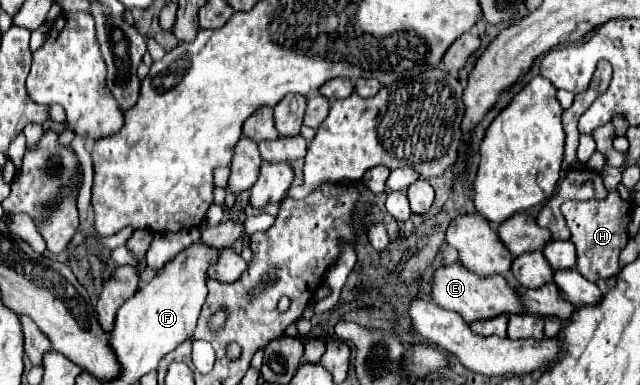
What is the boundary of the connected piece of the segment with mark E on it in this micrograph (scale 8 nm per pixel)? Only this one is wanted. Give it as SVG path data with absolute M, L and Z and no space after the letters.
M462 263L444 265L434 271L432 299L440 307L462 315L462 319L466 323L494 319L494 317L506 315L506 313L524 313L526 311L522 297L504 277L494 275L494 279L480 279L480 275L472 275L472 271L468 271Z

